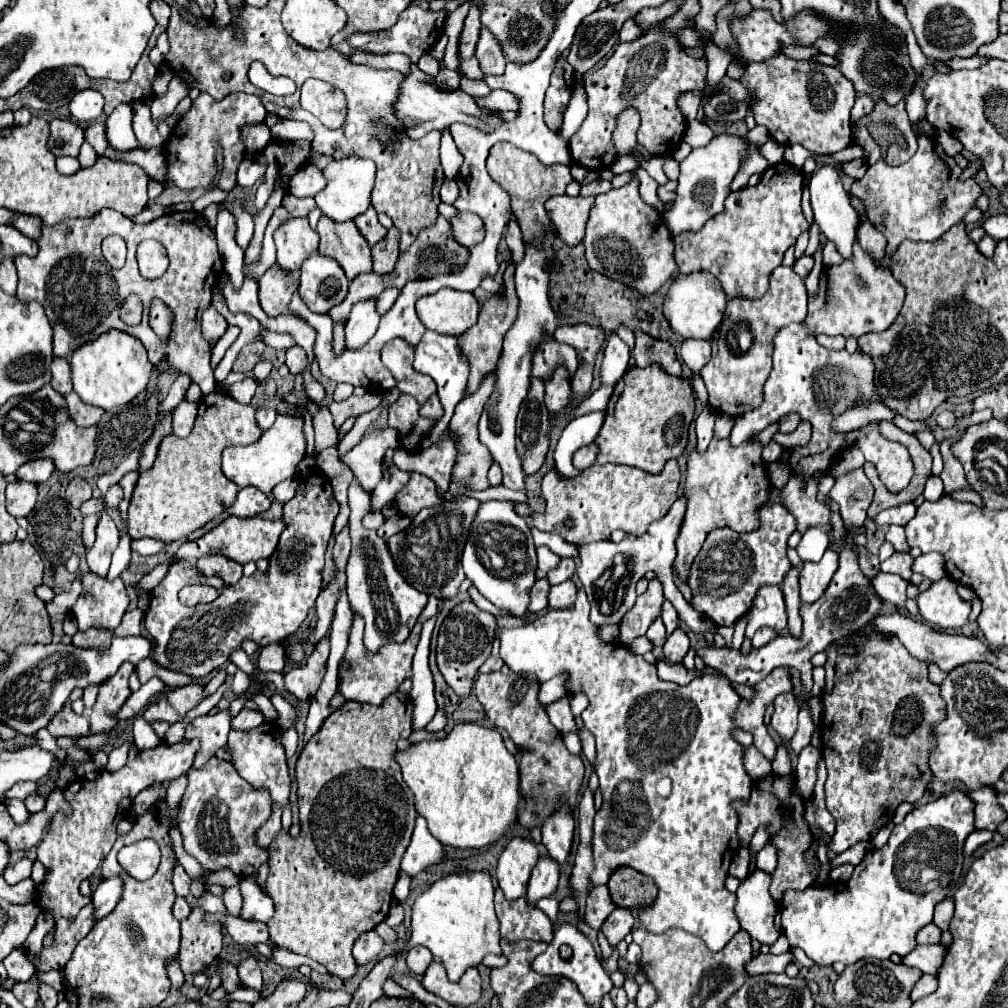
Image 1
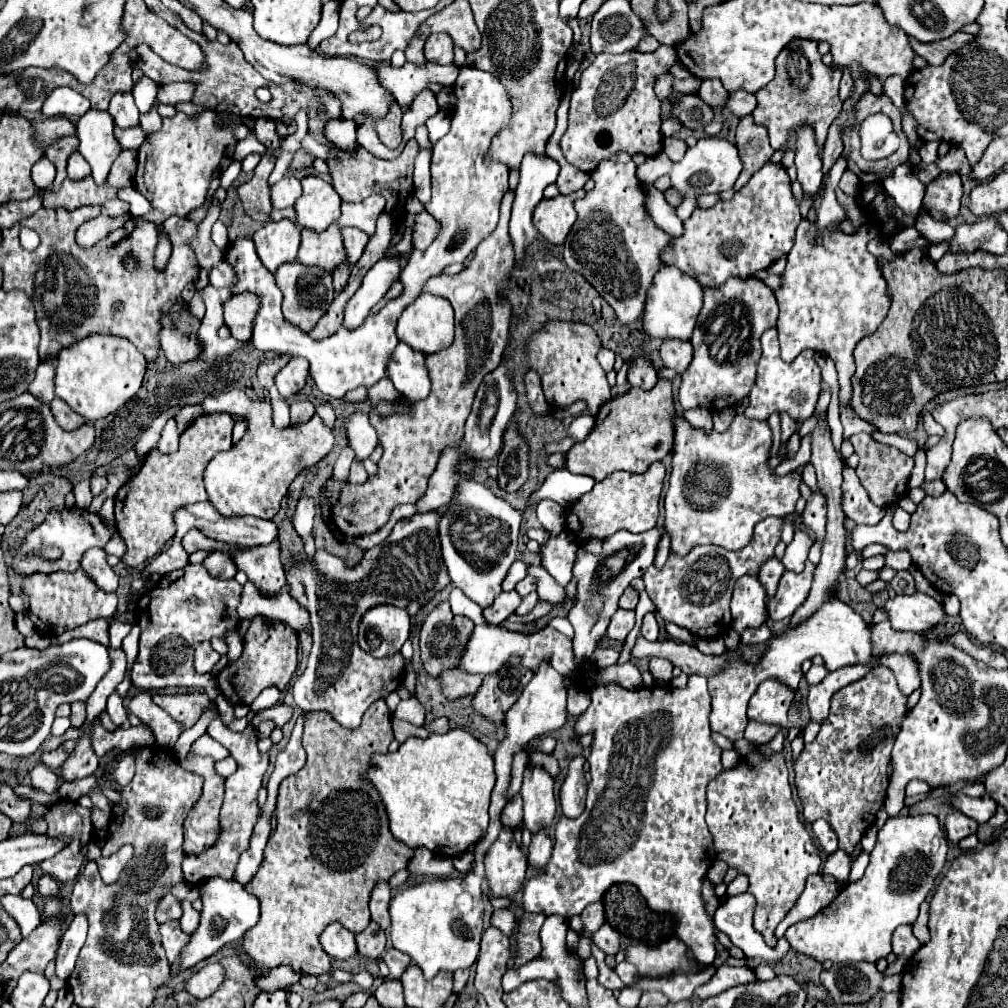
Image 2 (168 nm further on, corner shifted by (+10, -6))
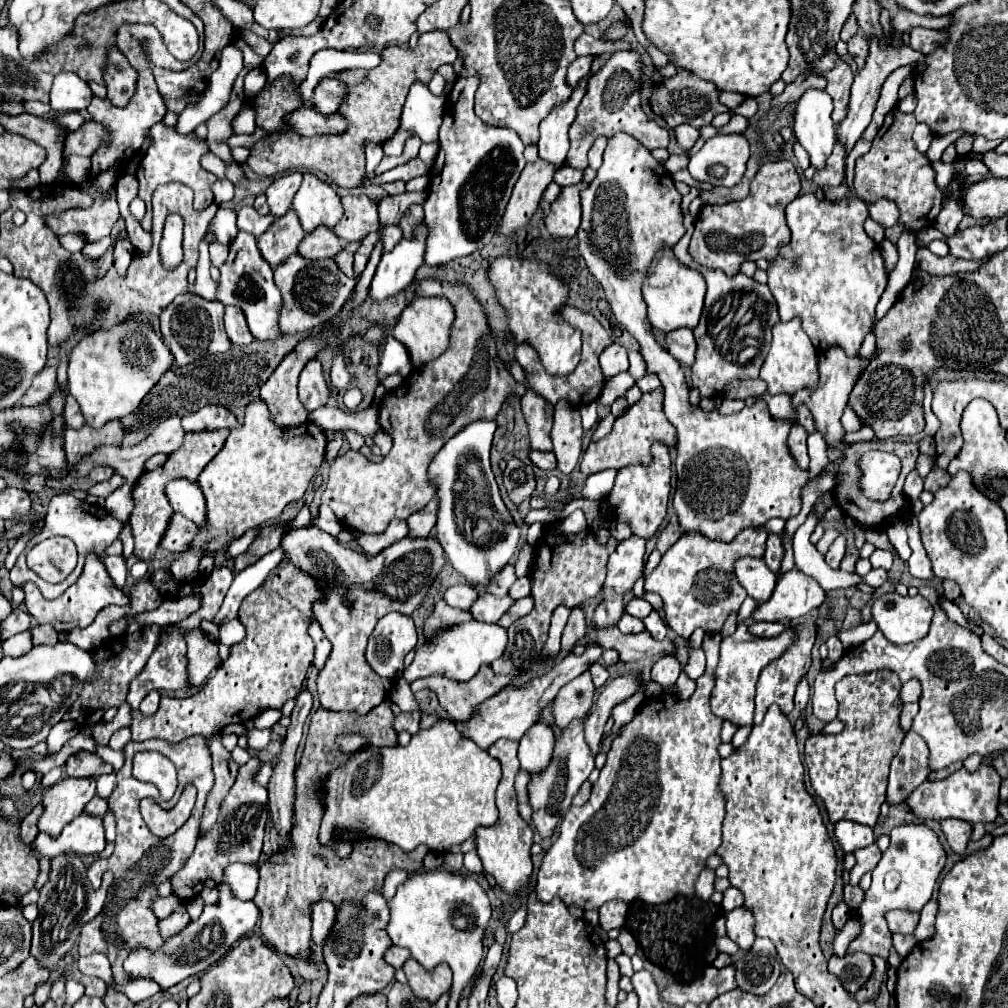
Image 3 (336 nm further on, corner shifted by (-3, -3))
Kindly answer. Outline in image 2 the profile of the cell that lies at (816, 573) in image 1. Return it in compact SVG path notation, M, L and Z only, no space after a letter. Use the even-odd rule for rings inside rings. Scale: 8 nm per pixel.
M811 561L805 563L805 569L801 573L791 573L791 571L783 573L777 595L767 601L769 619L783 621L783 619L789 619L797 611L797 607L809 595L813 573L815 573L815 565Z

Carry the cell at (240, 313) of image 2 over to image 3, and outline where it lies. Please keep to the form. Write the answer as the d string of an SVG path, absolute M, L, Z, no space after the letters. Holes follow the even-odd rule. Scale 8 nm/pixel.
M236 306L224 308L224 328L226 328L230 342L236 346L246 346L252 342L252 334L246 326L246 318Z

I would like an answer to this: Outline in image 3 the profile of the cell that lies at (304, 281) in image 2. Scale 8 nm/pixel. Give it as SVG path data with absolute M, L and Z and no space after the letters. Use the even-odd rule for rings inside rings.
M292 254L274 270L274 282L282 292L284 306L280 310L280 330L282 334L298 334L312 330L328 320L332 320L350 298L356 280L344 276L334 260L308 260Z

